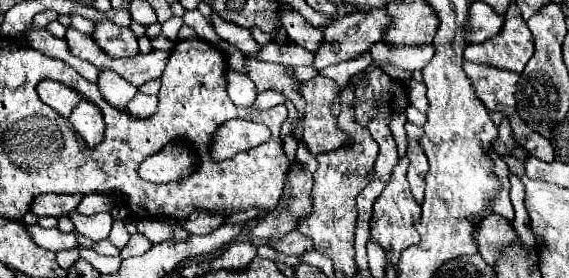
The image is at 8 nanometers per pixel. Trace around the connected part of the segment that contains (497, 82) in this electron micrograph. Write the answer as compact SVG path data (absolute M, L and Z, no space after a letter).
M464 60L464 70L472 78L472 86L476 90L478 100L490 112L502 112L504 116L514 114L516 110L516 82L520 74L510 70L494 70L494 66L482 66Z

